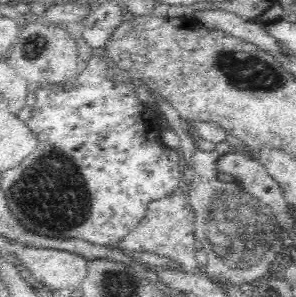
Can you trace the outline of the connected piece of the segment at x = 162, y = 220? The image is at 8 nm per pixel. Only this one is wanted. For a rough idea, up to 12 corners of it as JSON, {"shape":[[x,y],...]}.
{"shape":[[185,187],[149,203],[137,228],[113,246],[202,270]]}

